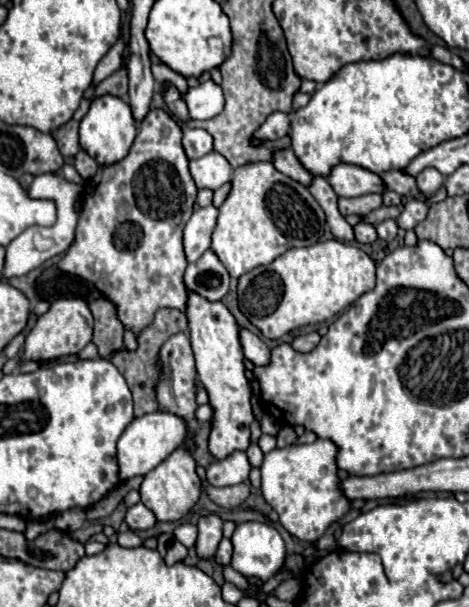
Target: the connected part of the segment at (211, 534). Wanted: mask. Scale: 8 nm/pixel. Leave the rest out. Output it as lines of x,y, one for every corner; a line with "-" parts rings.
206,515
198,519
198,541
196,551
200,557
208,559
216,553
216,547
222,539
222,519
218,515

